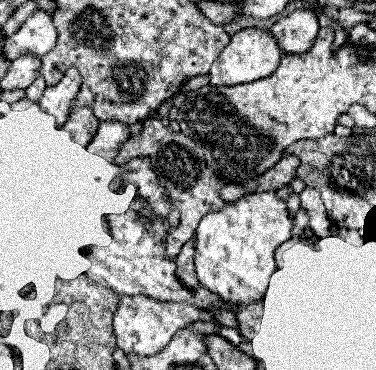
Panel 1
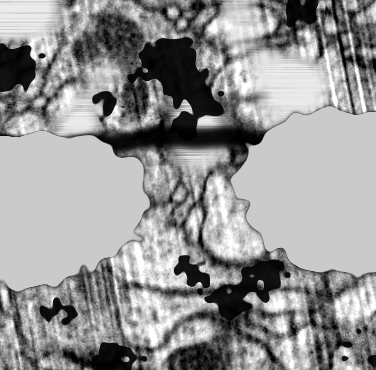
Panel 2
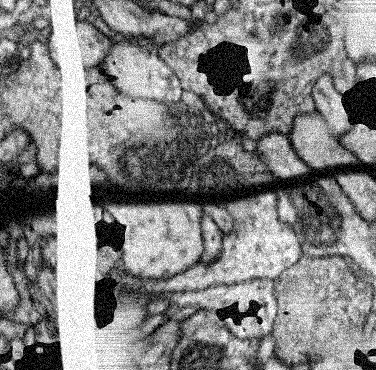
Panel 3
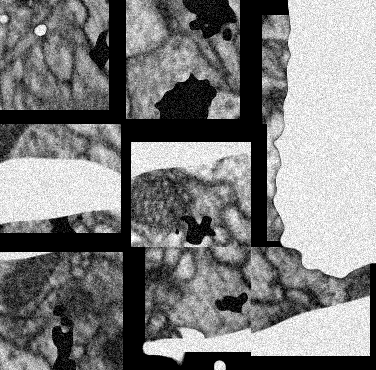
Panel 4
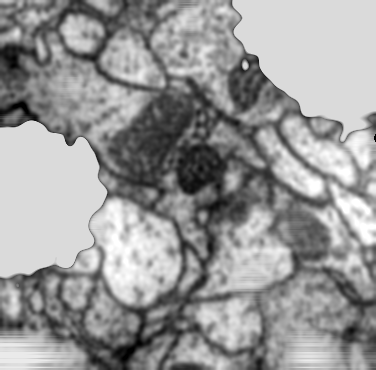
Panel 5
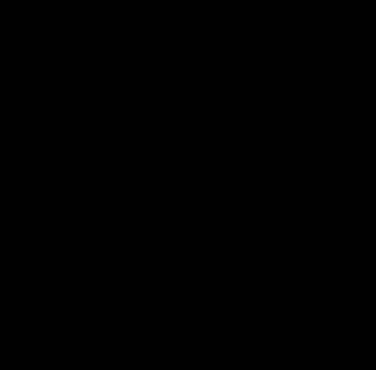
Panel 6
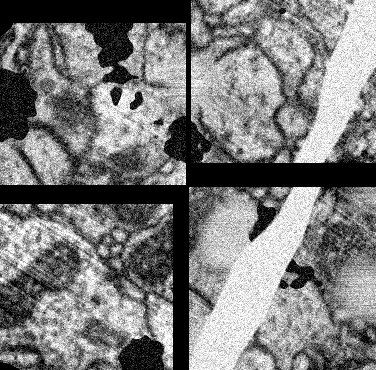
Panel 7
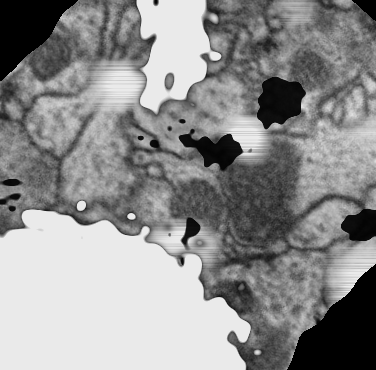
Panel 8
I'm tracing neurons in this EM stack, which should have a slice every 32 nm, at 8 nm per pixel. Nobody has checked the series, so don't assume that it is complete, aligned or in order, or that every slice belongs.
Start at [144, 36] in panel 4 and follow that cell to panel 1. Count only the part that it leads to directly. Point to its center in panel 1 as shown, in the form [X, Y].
[133, 262]

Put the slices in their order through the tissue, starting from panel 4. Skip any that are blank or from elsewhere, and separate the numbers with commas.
4, 7, 5, 1, 3, 8, 2

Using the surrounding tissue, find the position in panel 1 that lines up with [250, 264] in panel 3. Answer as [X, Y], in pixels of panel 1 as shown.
[148, 282]

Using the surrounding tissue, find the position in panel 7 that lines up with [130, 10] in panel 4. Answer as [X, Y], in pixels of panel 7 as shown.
[120, 126]

